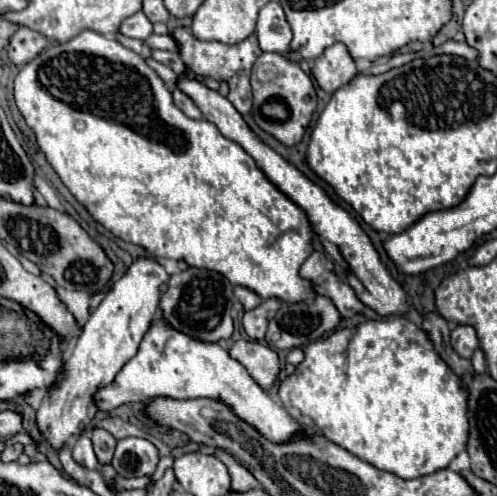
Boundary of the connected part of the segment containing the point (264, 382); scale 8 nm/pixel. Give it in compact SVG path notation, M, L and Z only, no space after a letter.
M237 340L229 348L229 354L231 358L241 362L249 370L251 378L263 390L271 388L271 384L275 382L279 374L279 360L277 360L277 354L269 346L251 342L251 340Z

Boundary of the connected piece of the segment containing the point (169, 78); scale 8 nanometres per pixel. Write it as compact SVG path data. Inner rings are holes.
M147 58L147 64L149 64L149 66L151 66L151 68L153 68L153 70L155 70L155 72L157 72L165 82L167 82L167 86L169 86L171 90L175 88L175 78L177 78L177 76L175 76L175 72L173 72L173 70L169 70L167 66L159 64L159 62L157 62L157 60L153 60L153 58Z

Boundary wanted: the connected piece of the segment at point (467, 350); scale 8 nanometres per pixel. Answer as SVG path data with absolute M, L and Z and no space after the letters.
M455 326L451 330L451 348L461 356L471 360L473 352L479 348L477 334L471 326Z

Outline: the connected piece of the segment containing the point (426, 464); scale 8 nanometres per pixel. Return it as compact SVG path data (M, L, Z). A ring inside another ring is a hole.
M405 318L367 320L357 326L349 344L343 334L345 330L339 330L321 340L319 356L317 340L303 348L303 362L279 384L281 404L287 410L297 408L299 414L309 418L309 422L333 444L339 444L375 468L397 474L399 478L419 478L447 468L467 442L467 392L459 388L459 378L437 356L427 334Z

